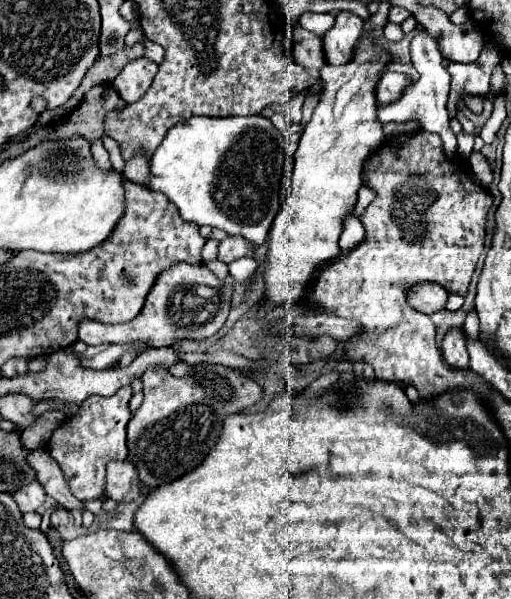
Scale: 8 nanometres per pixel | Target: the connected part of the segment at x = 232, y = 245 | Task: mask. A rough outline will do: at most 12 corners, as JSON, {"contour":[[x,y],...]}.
{"contour":[[241,236],[219,242],[219,260],[255,258],[253,246]]}

